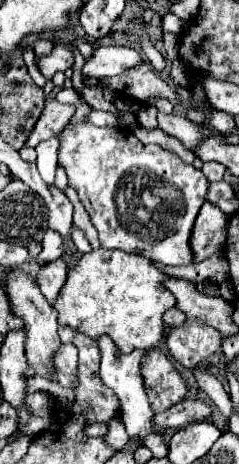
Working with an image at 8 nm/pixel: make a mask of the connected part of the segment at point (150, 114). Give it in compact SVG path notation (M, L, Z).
M146 105L142 111L138 111L136 119L138 119L138 123L140 123L142 127L146 127L146 129L156 129L156 127L158 127L158 125L156 125L156 107L154 107L154 105Z

